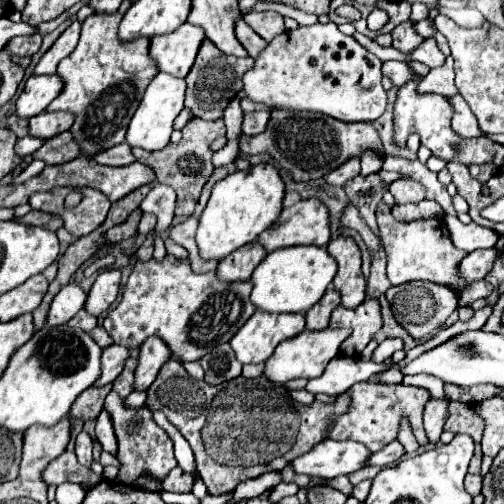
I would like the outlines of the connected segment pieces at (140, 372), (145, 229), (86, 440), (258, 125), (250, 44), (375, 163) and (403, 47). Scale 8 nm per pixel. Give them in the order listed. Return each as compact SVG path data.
M148 338L140 346L140 356L138 356L138 366L134 372L134 390L144 392L156 378L158 370L162 364L170 358L168 346L160 338Z
M143 213L138 226L138 234L148 235L153 232L157 223L157 218L155 215L150 213Z
M80 432L76 436L76 456L78 456L78 462L86 468L92 466L92 438L86 434L86 432Z
M264 110L264 112L250 112L250 114L244 114L244 134L252 136L252 134L260 134L264 132L264 128L268 126L268 120L270 120L270 112Z
M240 16L240 20L236 20L236 38L240 40L240 44L248 50L248 54L252 58L256 58L258 52L268 44L260 36L256 36L256 32L252 28L248 28L248 24L242 20L242 16Z
M364 152L364 156L362 156L362 170L360 170L360 174L362 174L362 176L368 176L368 174L378 172L380 168L382 168L382 160L380 160L378 156L374 156L372 152Z
M404 22L404 24L396 26L392 30L392 38L394 38L392 46L400 52L412 52L412 48L416 48L416 44L424 42L424 38L412 30L412 22Z

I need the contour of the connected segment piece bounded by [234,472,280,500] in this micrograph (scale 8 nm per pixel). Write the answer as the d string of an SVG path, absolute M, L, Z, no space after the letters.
M268 472L268 474L262 474L258 478L250 478L250 480L240 482L234 490L234 498L236 500L254 498L254 496L262 494L266 488L276 486L276 484L280 484L280 472Z

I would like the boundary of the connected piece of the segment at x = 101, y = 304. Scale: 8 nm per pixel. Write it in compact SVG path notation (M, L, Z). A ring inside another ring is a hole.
M106 268L104 272L100 272L88 292L88 300L84 304L86 312L96 318L102 312L106 312L118 296L118 286L120 286L120 272L116 268Z

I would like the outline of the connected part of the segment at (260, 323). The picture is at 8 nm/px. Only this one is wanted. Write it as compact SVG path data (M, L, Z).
M256 310L230 340L230 346L240 364L260 364L272 356L282 340L298 336L304 330L304 324L304 314L276 316Z

